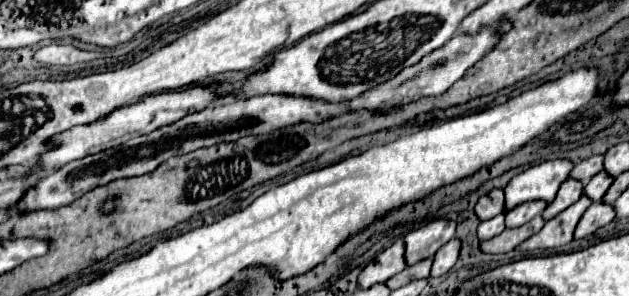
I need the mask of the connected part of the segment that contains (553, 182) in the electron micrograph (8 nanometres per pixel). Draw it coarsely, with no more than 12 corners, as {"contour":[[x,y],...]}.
{"contour":[[546,160],[514,176],[504,210],[552,202],[574,164]]}

